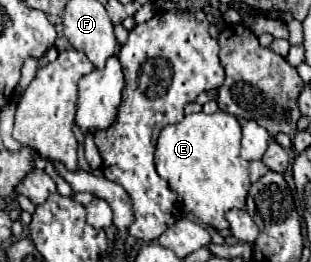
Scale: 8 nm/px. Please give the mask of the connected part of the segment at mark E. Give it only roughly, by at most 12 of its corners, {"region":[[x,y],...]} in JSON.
{"region":[[232,114],[166,126],[156,170],[214,230],[246,206],[248,162]]}

